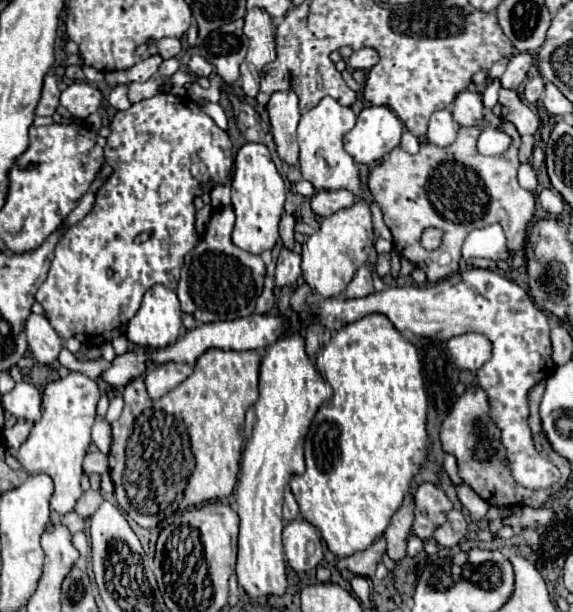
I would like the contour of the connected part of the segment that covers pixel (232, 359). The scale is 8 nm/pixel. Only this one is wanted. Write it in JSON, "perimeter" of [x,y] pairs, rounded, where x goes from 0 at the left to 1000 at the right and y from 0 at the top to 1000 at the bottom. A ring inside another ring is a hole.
{"perimeter":[[[366,569],[346,585],[339,608],[311,634],[283,647],[265,663],[255,644],[251,621],[237,618],[220,631],[213,680],[195,693],[192,778],[202,794],[206,824],[237,856],[251,863],[269,863],[307,833],[321,833],[325,827],[394,814],[405,807],[415,784],[422,745],[419,699],[426,693],[429,670],[450,654],[450,598],[454,578],[443,572],[408,575]]]}

